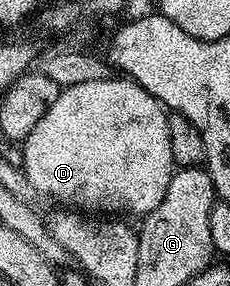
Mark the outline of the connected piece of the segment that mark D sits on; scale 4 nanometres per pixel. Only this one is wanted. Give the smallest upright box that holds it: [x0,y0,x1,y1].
[22,76,174,216]

